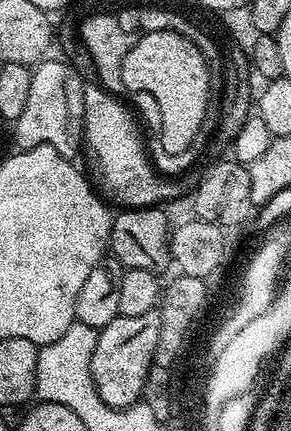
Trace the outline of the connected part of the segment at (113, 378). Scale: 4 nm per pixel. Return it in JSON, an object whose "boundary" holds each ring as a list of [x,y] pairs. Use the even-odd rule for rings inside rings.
{"boundary":[[[156,311],[138,316],[117,316],[97,333],[91,374],[99,398],[112,408],[126,408],[138,403],[145,391],[145,379],[154,367],[159,346],[161,319]]]}

